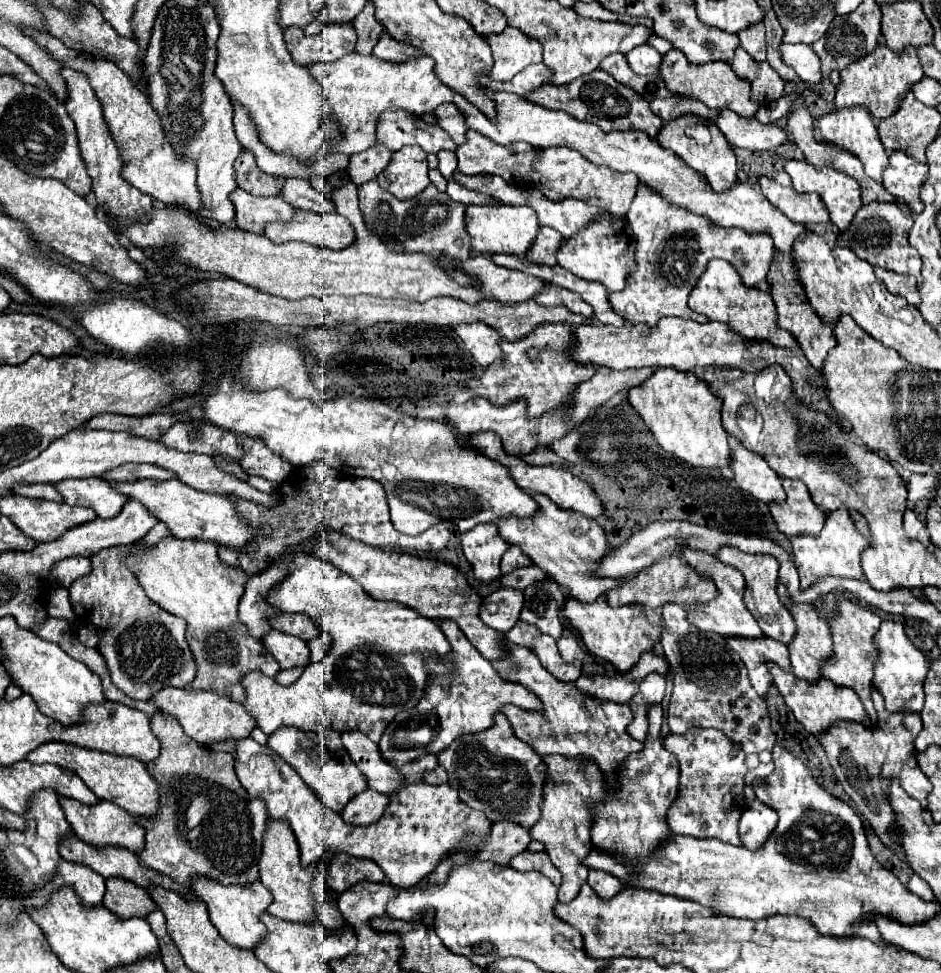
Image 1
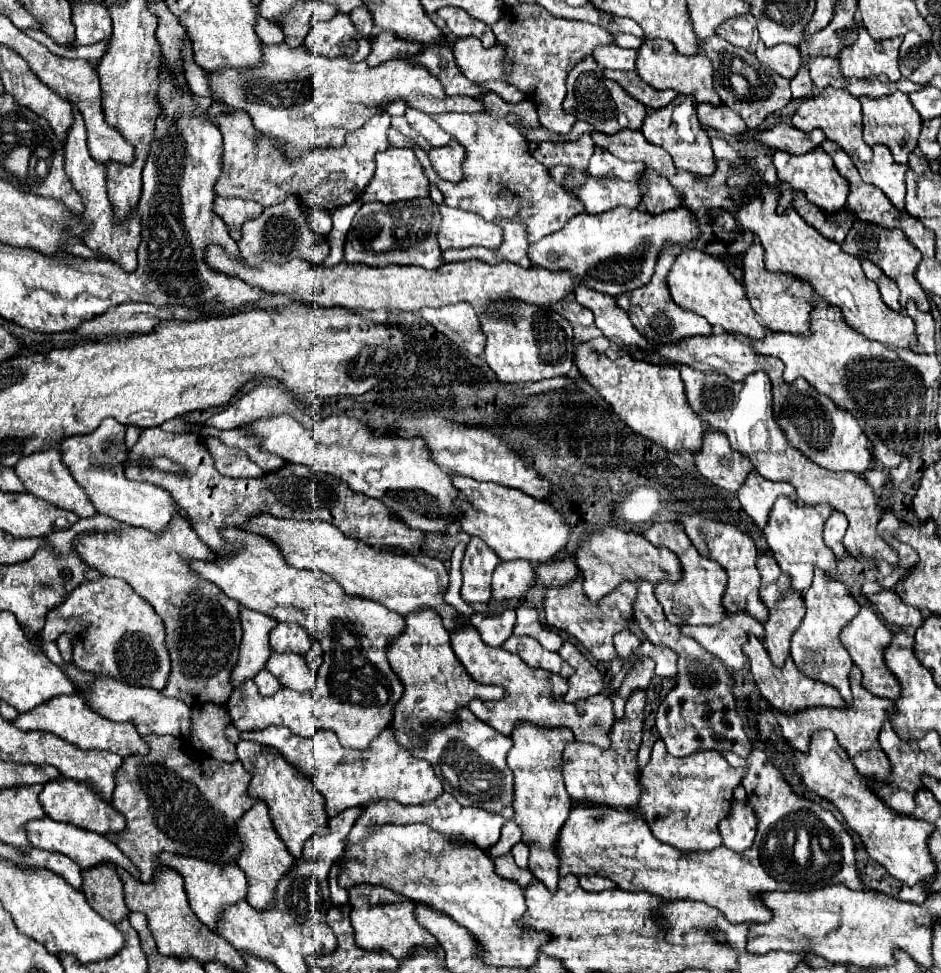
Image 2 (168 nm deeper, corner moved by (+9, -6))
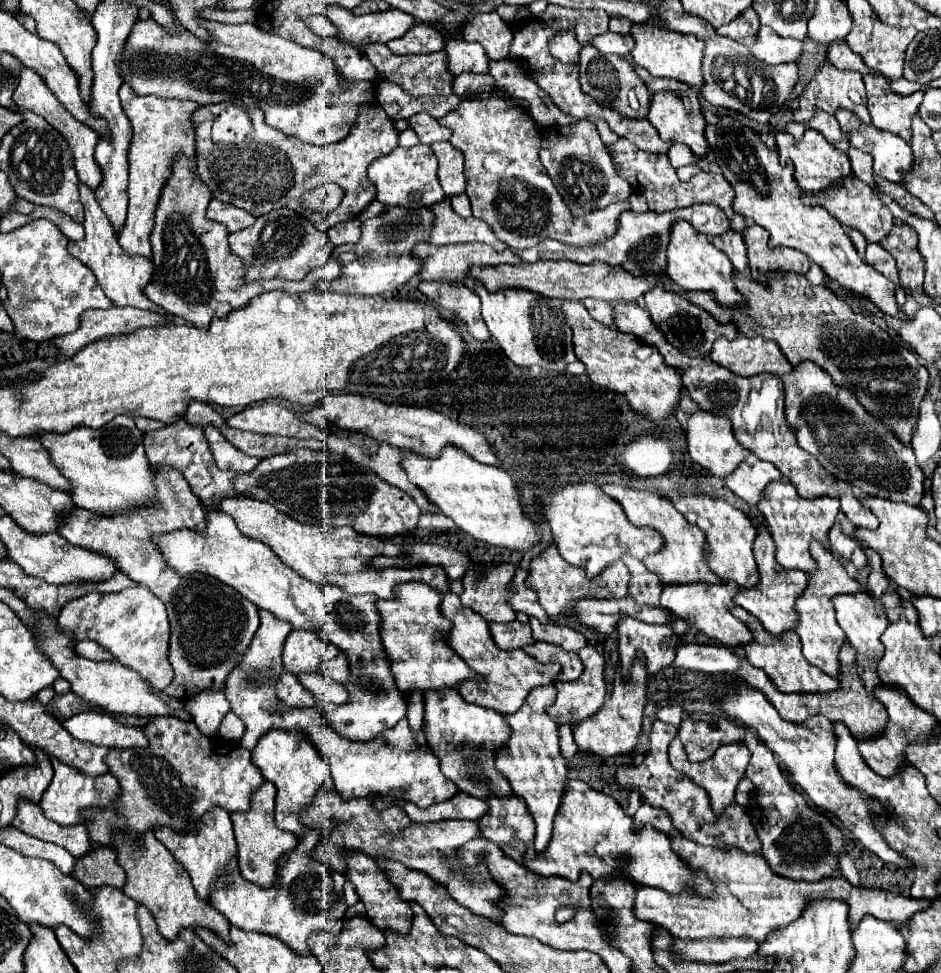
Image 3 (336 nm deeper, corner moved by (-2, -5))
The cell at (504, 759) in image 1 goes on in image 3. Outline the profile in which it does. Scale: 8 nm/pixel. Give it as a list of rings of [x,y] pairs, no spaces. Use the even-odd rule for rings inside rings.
[[[428,689],[424,693],[424,735],[434,747],[434,755],[438,755],[442,773],[456,783],[460,791],[484,799],[486,795],[512,795],[510,785],[502,775],[498,775],[494,767],[494,747],[506,741],[510,735],[510,727],[496,711],[486,707],[478,707],[474,703],[466,703],[456,689]]]

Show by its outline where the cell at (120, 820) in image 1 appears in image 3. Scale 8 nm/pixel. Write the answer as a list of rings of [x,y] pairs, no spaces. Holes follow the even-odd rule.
[[[54,757],[50,759],[50,763],[54,767],[54,777],[50,781],[50,787],[44,791],[42,801],[38,803],[38,807],[44,811],[44,815],[50,821],[54,821],[58,825],[76,825],[76,823],[82,823],[82,817],[80,817],[82,809],[88,809],[92,805],[94,807],[112,807],[112,803],[116,801],[118,781],[110,773],[92,777],[92,775],[86,775],[86,773],[74,769],[72,765],[66,765]]]

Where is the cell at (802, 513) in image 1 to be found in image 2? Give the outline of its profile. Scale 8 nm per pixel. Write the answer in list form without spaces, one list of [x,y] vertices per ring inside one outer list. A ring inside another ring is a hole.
[[[751,472],[747,484],[737,492],[737,498],[745,512],[755,520],[759,530],[763,530],[769,522],[771,508],[779,496],[787,496],[789,500],[797,500],[795,488],[787,482],[771,482],[757,472]]]

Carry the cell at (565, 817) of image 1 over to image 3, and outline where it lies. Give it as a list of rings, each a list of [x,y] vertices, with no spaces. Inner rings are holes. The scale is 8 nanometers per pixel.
[[[554,685],[536,687],[528,693],[526,703],[512,713],[504,715],[510,723],[508,741],[496,749],[496,767],[508,779],[512,791],[526,801],[528,811],[536,821],[536,847],[542,851],[546,841],[552,835],[552,819],[558,811],[558,803],[562,799],[562,787],[566,787],[568,765],[558,747],[558,725],[546,715],[546,705],[552,705],[556,699]]]

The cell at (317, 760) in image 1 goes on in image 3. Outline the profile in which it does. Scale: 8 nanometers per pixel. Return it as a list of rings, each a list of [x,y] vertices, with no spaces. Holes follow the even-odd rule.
[[[260,611],[260,627],[254,633],[254,639],[248,651],[244,653],[238,667],[234,667],[234,671],[230,671],[230,675],[226,677],[224,695],[230,703],[230,711],[236,713],[246,727],[238,745],[244,749],[254,749],[258,739],[268,729],[286,729],[286,731],[298,729],[308,735],[308,739],[316,745],[320,755],[326,759],[332,771],[336,791],[346,801],[368,797],[372,793],[380,793],[380,795],[386,793],[390,797],[410,801],[416,807],[424,809],[434,803],[452,799],[458,793],[458,787],[442,775],[440,761],[432,753],[426,737],[422,733],[412,733],[406,719],[402,719],[390,731],[378,733],[372,741],[358,743],[334,731],[334,727],[326,721],[324,707],[314,707],[314,709],[288,707],[286,709],[282,705],[282,701],[276,697],[276,681],[284,671],[282,649],[290,631],[292,631],[290,623],[280,621],[268,611]]]

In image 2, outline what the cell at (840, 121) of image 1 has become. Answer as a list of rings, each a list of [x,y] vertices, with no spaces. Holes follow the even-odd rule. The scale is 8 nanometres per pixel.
[[[825,88],[821,94],[807,98],[797,112],[793,114],[793,126],[801,132],[811,132],[815,128],[821,128],[827,136],[827,140],[837,142],[849,158],[857,158],[861,162],[869,162],[873,158],[871,148],[863,140],[863,122],[861,122],[861,104],[855,96],[851,96],[847,90],[835,90]]]

